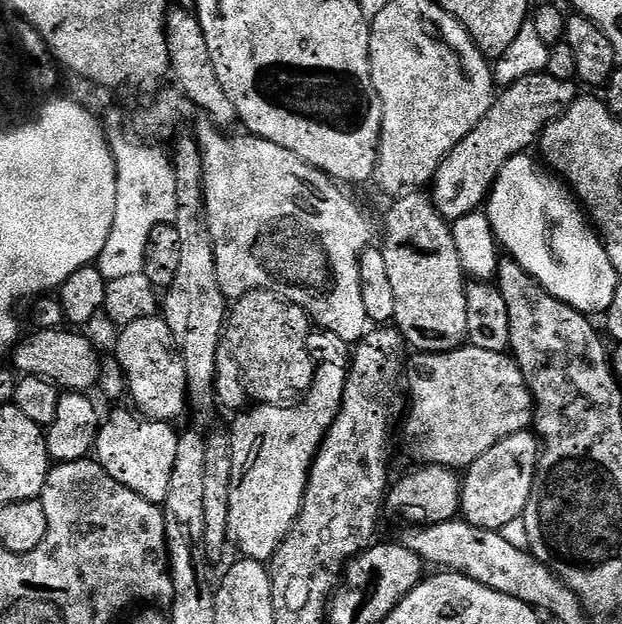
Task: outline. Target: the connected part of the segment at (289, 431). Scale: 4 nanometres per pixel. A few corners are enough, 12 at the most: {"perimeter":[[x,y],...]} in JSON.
{"perimeter":[[347,367],[303,402],[229,427],[230,538],[269,563],[344,400]]}

